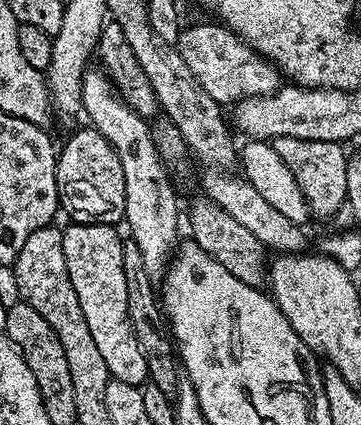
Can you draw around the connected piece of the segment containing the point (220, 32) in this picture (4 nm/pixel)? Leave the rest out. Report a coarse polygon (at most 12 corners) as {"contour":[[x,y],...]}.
{"contour":[[227,26],[181,29],[178,49],[213,100],[259,91],[266,59]]}

